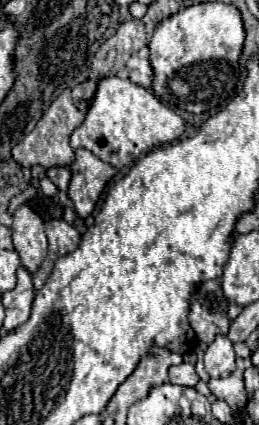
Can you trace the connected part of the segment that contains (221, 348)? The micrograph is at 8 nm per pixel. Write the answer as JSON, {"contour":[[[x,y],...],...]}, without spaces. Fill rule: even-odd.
{"contour":[[[216,336],[214,342],[204,352],[204,368],[210,374],[210,378],[222,378],[234,372],[234,350],[232,342],[226,336]]]}

